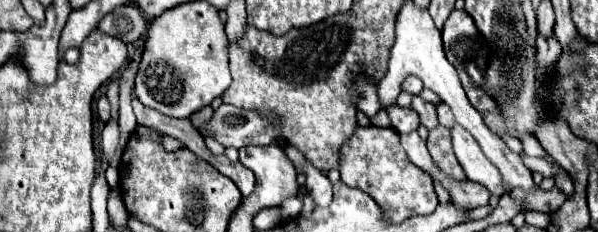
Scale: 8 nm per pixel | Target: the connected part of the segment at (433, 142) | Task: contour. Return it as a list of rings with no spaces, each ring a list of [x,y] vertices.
[[[437,126],[429,132],[427,138],[427,150],[433,158],[433,162],[437,164],[437,168],[441,172],[445,172],[447,176],[451,176],[453,180],[465,180],[463,168],[459,166],[455,154],[453,154],[453,146],[451,146],[451,130],[445,126]]]

